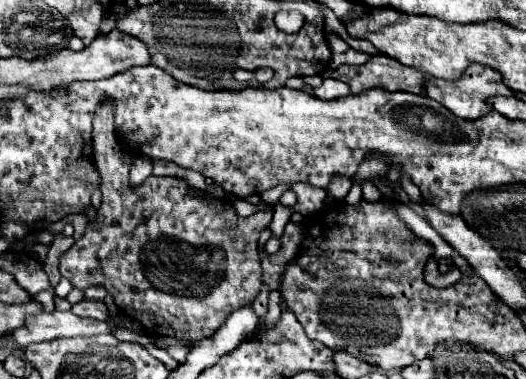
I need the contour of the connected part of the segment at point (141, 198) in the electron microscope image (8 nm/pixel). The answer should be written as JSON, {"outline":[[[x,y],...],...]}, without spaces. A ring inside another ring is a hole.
{"outline":[[[104,101],[96,107],[94,119],[92,119],[92,143],[94,143],[94,163],[96,169],[100,173],[100,191],[102,191],[102,205],[98,209],[98,217],[94,221],[88,223],[84,235],[60,257],[60,275],[66,277],[76,289],[86,289],[90,285],[102,285],[116,301],[116,305],[124,311],[124,313],[134,313],[134,315],[148,315],[152,319],[152,333],[158,335],[166,335],[166,337],[178,337],[178,339],[186,339],[190,343],[200,341],[202,337],[212,335],[212,331],[216,331],[216,327],[220,327],[220,323],[224,323],[224,319],[236,311],[236,307],[244,307],[244,303],[252,303],[258,295],[260,289],[260,259],[258,259],[258,237],[260,231],[266,229],[272,221],[272,205],[268,205],[264,211],[258,211],[250,217],[238,217],[234,207],[228,201],[218,201],[218,199],[204,199],[202,195],[198,195],[190,185],[184,185],[184,179],[180,177],[154,177],[150,175],[142,185],[132,187],[129,183],[129,172],[132,166],[131,154],[125,149],[125,145],[118,143],[116,135],[114,135],[114,103],[112,101]]]}

